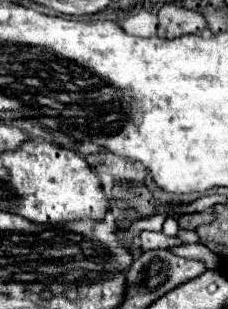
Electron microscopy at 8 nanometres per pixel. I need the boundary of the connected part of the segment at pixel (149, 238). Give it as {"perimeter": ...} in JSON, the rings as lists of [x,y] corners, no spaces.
{"perimeter":[[[143,231],[141,237],[141,249],[149,251],[149,249],[171,249],[181,245],[179,237],[167,237],[165,233],[153,233],[153,231]]]}

